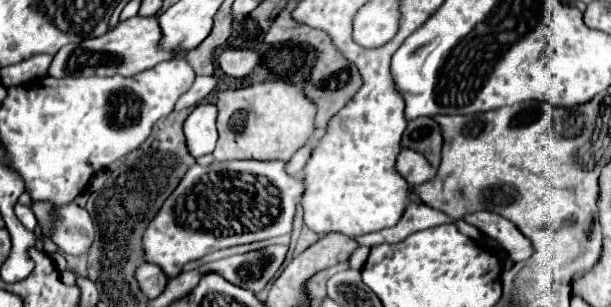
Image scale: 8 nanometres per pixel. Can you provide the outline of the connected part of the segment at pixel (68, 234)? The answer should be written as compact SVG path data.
M68 203L58 209L58 217L58 225L50 235L58 249L74 257L88 253L96 235L88 211L78 207L76 203Z

